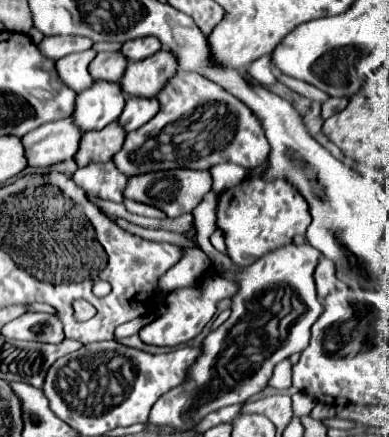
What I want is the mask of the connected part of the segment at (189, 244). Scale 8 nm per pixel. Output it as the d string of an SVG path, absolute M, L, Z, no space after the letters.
M119 217L115 218L115 222L122 229L129 231L137 236L141 236L141 238L145 238L146 240L168 242L187 248L199 248L196 240L189 240L188 238L185 238L185 236L182 234L169 232L162 229L156 230L143 228Z

